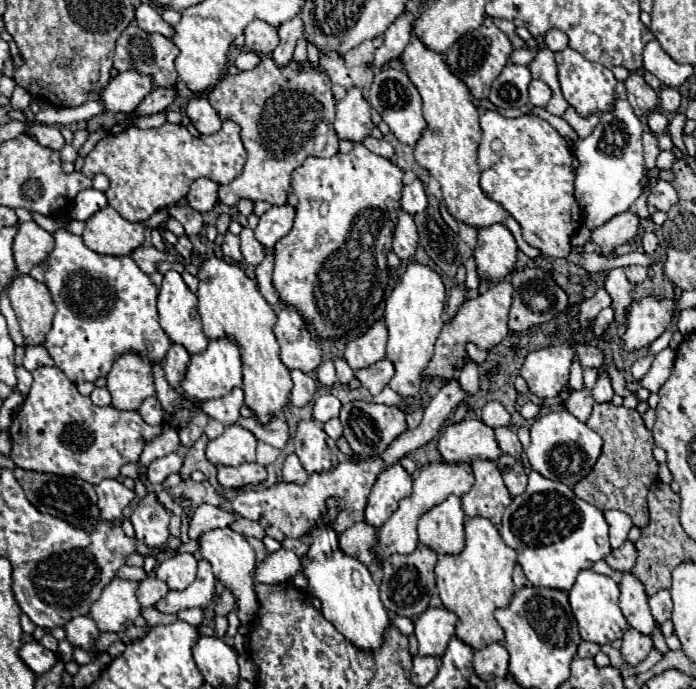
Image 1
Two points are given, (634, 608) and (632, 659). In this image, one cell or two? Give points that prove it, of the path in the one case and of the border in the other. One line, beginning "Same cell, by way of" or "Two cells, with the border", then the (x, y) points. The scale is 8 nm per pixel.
Two cells, with the border (630, 626), (633, 627), (633, 629), (637, 629), (637, 631), (644, 633), (645, 635), (651, 636)

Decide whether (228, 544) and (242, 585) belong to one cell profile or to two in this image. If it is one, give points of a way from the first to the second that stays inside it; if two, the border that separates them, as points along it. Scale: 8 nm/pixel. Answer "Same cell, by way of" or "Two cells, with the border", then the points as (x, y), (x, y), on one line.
Same cell, by way of (237, 565)

